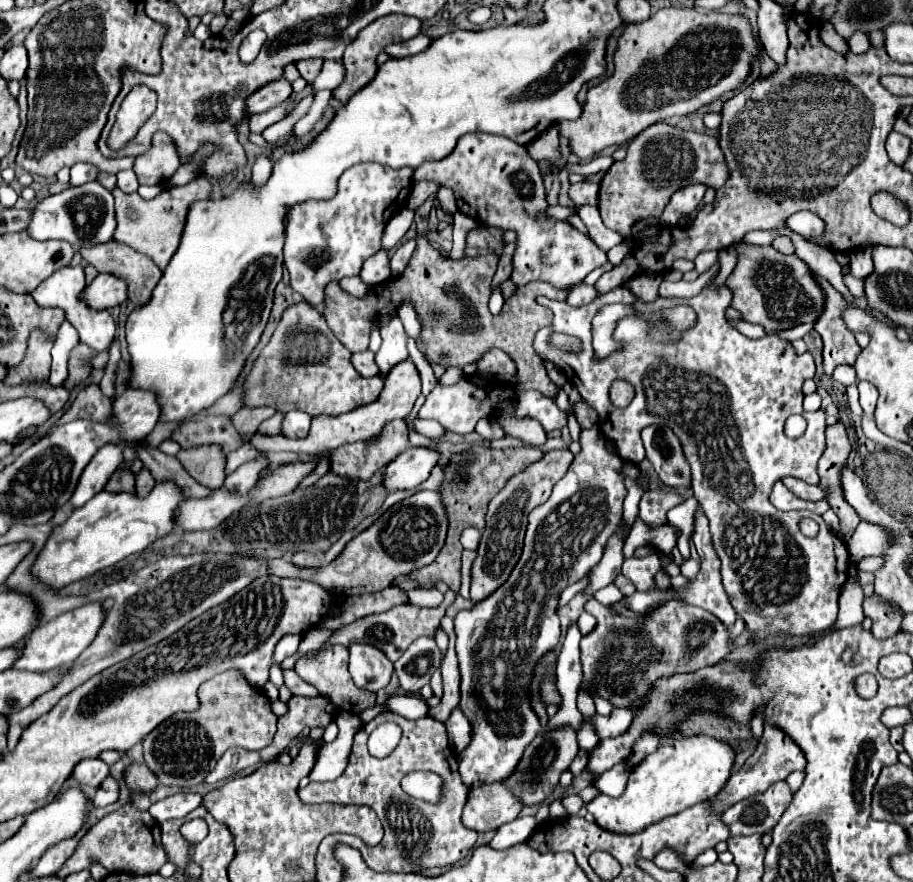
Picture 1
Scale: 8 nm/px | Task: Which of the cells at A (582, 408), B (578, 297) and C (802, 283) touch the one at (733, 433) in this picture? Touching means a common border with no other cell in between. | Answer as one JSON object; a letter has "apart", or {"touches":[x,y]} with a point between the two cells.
{"A":{"touches":[593,408]},"B":{"touches":[581,305]},"C":{"touches":[731,293]}}

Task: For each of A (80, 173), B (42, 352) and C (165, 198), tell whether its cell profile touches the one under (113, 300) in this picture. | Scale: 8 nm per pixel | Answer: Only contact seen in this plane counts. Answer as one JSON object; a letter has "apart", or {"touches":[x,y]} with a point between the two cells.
{"A":"apart","B":"apart","C":"apart"}

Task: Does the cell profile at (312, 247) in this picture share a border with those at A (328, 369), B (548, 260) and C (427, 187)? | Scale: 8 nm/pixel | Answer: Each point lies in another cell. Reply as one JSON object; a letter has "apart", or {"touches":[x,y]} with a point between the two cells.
{"A":{"touches":[308,303]},"B":{"touches":[411,178]},"C":{"touches":[408,195]}}

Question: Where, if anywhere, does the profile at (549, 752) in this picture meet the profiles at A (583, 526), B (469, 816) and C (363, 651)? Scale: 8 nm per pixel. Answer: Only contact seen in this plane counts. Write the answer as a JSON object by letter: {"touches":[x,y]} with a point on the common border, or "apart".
{"A":{"touches":[520,757]},"B":{"touches":[513,793]},"C":"apart"}

